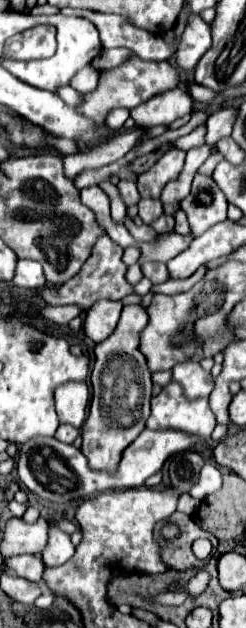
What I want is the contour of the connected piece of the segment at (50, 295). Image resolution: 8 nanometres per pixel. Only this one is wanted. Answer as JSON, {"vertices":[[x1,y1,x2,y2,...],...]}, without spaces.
{"vertices":[[104,234,95,242,91,258,83,264,83,268,81,268,81,272,77,276,73,276,65,284,45,286,41,292,37,292,37,298,41,298,43,302,47,302,49,306,73,304,73,306,79,306,81,312,87,312,95,300,101,300,101,298,123,300,125,296,133,294,133,286,125,280,127,266,121,262,121,254,111,254,111,252,123,252,123,248,117,246,107,234]]}

